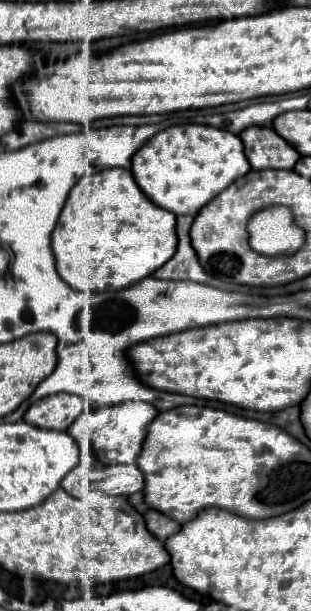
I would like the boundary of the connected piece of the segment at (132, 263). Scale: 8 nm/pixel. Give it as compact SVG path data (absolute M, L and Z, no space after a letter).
M104 169L94 171L92 175L82 177L70 191L66 205L60 213L60 219L52 231L52 253L56 259L56 271L70 287L78 291L106 291L106 285L110 289L126 289L144 277L152 275L156 269L160 269L168 257L176 251L176 215L168 213L166 209L160 209L154 205L136 185L132 173L128 169Z

